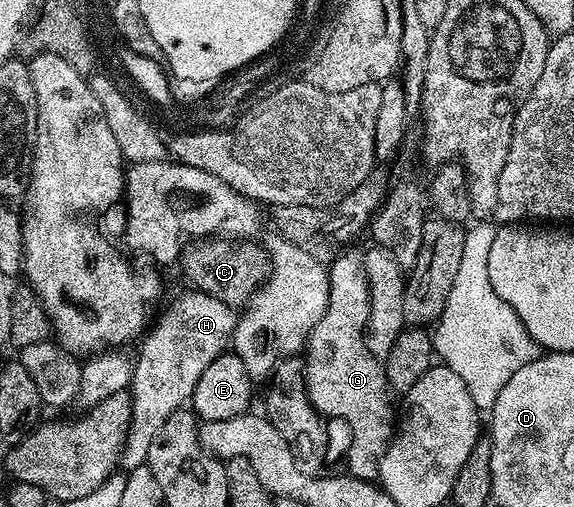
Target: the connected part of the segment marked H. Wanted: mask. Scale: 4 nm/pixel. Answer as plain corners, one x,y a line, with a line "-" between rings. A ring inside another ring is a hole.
200,291
189,292
193,293
183,294
158,321
157,327
153,331
151,329
140,342
141,354
136,354
131,382
129,426
121,448
122,470
128,471
148,462
151,443
155,443
155,435
159,435
159,427
163,427
163,423
167,423
171,414
192,398
195,383
199,383
199,375
203,375
203,370
211,364
211,359
226,352
227,346
233,340
238,318
234,306
219,303
219,299

